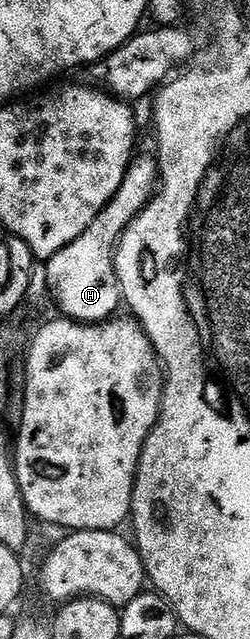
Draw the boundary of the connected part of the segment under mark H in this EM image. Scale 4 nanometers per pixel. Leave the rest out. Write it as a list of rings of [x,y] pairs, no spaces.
[[[136,155],[125,170],[125,178],[113,194],[113,198],[89,222],[89,230],[81,234],[65,250],[57,250],[51,260],[46,261],[47,292],[55,299],[62,315],[81,324],[101,324],[112,319],[121,308],[119,279],[115,273],[115,250],[123,232],[141,214],[141,210],[155,197],[161,183],[159,164],[149,156]]]

